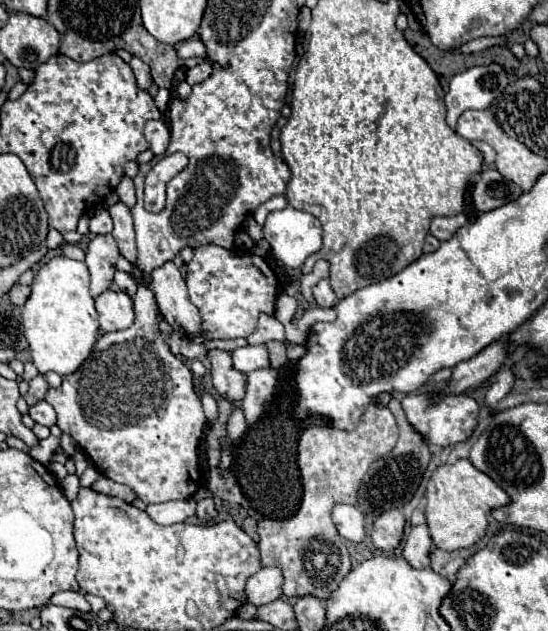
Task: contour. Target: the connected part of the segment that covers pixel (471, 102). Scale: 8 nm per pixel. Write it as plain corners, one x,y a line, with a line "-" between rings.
499,63
471,67
457,73
445,95
447,125
455,129
457,117
469,109
487,109
495,97
499,97
507,87
507,75

